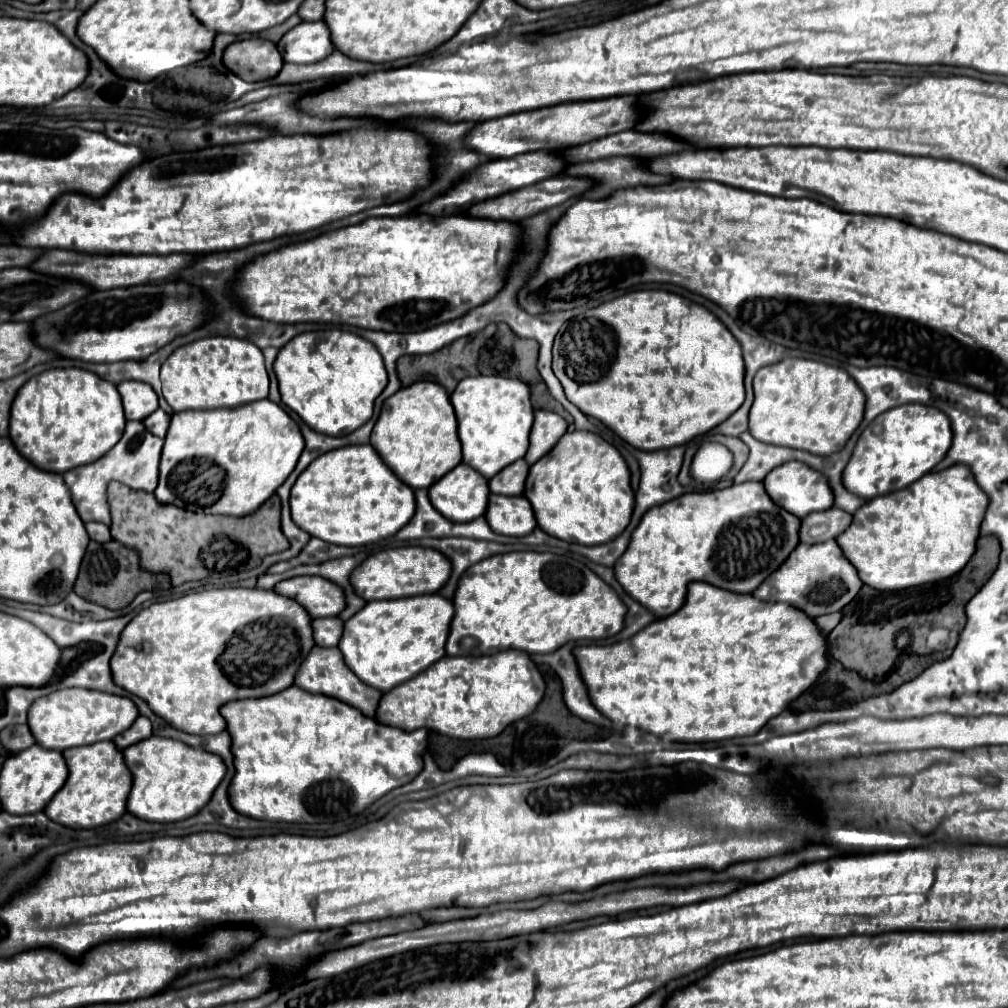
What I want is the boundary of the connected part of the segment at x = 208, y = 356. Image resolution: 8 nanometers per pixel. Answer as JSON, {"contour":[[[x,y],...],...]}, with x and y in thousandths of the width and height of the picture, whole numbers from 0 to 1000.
{"contour":[[[205,334],[174,346],[160,362],[162,394],[170,406],[215,406],[235,404],[265,396],[267,372],[255,342],[235,334]]]}

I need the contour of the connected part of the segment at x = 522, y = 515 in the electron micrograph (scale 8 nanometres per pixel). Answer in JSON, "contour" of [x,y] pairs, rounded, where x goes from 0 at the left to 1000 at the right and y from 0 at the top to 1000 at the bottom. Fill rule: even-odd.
{"contour":[[[485,491],[485,503],[481,507],[481,515],[485,523],[489,523],[489,527],[507,533],[525,531],[533,521],[527,499],[519,491],[515,493]]]}

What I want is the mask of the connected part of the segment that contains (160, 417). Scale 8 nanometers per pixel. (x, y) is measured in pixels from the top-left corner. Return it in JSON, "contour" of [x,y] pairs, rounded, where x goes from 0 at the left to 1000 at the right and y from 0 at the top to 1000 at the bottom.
{"contour":[[[156,406],[152,412],[144,414],[142,420],[144,420],[144,424],[146,424],[148,430],[152,430],[152,432],[156,432],[156,434],[162,436],[164,430],[166,430],[166,424],[168,424],[168,412],[162,406]]]}

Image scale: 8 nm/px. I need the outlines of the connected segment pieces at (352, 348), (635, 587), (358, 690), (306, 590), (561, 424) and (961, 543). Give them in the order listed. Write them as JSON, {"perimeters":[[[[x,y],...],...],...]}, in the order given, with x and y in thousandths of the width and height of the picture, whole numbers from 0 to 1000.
{"perimeters":[[[[318,326],[293,332],[277,346],[271,360],[279,396],[311,428],[346,432],[370,412],[370,400],[384,382],[384,368],[376,348],[364,336],[338,326]]],[[[755,477],[725,481],[713,487],[678,489],[676,493],[644,505],[630,523],[624,543],[610,559],[610,574],[616,582],[650,612],[670,608],[682,588],[682,578],[699,576],[727,588],[747,588],[755,576],[765,570],[793,539],[793,515],[771,503],[759,489]]],[[[311,642],[311,646],[305,650],[303,658],[299,658],[299,666],[295,666],[293,680],[303,684],[303,686],[307,686],[307,688],[318,688],[318,689],[324,689],[324,691],[332,691],[332,693],[356,703],[362,711],[370,711],[372,709],[374,697],[378,693],[378,686],[358,678],[354,674],[354,670],[342,660],[340,650],[338,650],[338,646],[334,642],[328,642],[328,644]]],[[[289,572],[275,578],[273,586],[281,592],[297,596],[297,600],[313,612],[330,612],[340,606],[340,586],[320,572]]],[[[531,408],[531,418],[527,426],[527,439],[521,457],[529,461],[535,457],[563,428],[563,418],[549,408]]],[[[945,461],[930,469],[920,469],[894,487],[868,493],[854,501],[846,511],[844,523],[830,533],[830,539],[838,555],[842,555],[842,559],[850,564],[852,574],[866,584],[888,586],[936,576],[951,568],[967,549],[967,537],[971,533],[971,521],[979,499],[981,493],[969,483],[963,467],[957,461]]]]}

